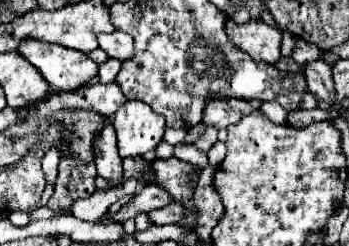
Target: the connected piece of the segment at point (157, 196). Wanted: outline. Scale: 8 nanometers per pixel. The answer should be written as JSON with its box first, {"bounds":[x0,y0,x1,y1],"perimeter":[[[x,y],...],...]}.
{"bounds":[101,183,173,223],"perimeter":[[[157,183],[145,185],[145,189],[143,189],[139,195],[135,195],[133,201],[129,201],[127,205],[123,205],[115,217],[105,215],[101,223],[109,223],[109,221],[121,221],[121,223],[123,223],[125,219],[131,219],[131,217],[135,217],[135,215],[141,213],[141,211],[149,213],[149,211],[155,211],[155,209],[159,209],[159,207],[165,207],[165,205],[169,205],[171,199],[173,199],[173,197],[169,197],[163,189],[159,189]]]}

